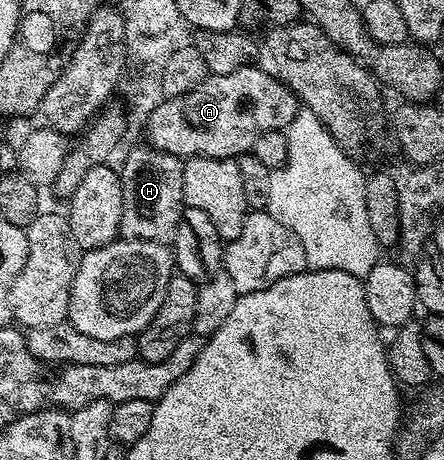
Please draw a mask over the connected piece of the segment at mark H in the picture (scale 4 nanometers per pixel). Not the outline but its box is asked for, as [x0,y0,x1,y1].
[122,143,184,242]

